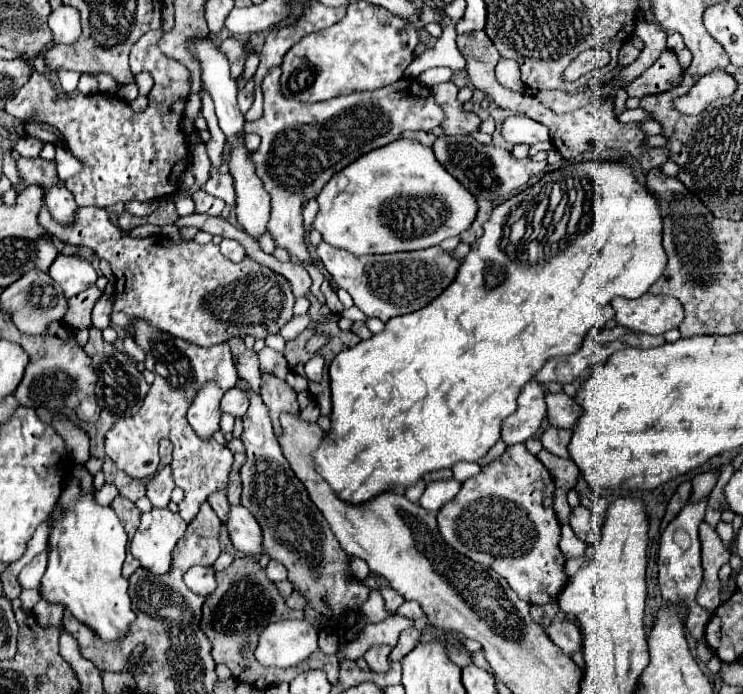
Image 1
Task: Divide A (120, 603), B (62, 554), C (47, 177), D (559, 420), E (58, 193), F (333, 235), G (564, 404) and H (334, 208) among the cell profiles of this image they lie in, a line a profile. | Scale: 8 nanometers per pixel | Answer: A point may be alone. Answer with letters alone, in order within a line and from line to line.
A B
C
D G
E
F H

